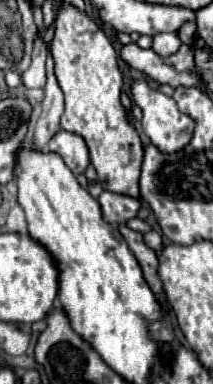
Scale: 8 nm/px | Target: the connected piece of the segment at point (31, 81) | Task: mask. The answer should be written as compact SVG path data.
M35 41L33 49L33 61L27 71L21 73L21 81L27 89L43 89L45 87L45 61L47 61L47 49L43 47L43 41Z

